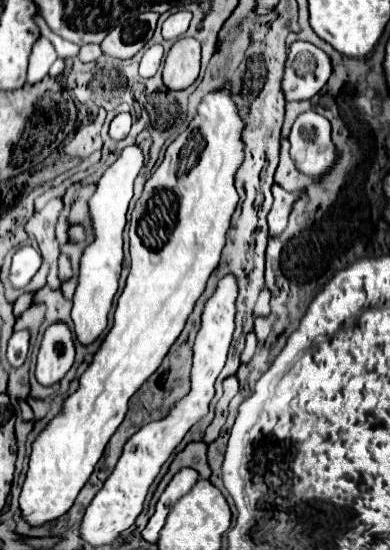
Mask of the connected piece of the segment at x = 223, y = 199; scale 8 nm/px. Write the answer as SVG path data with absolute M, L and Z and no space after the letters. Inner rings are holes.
M226 83L218 91L208 93L200 105L188 129L180 133L166 149L162 163L146 181L142 197L132 211L130 223L130 255L132 267L126 287L118 299L114 313L114 327L104 337L92 363L80 377L76 393L64 399L60 413L40 431L32 443L30 467L20 493L20 509L30 525L42 525L64 515L78 491L84 487L94 471L94 465L104 453L106 443L122 423L128 411L128 399L140 389L140 385L158 369L164 355L186 325L188 315L194 309L196 299L202 295L210 273L220 261L224 247L224 235L230 225L230 217L238 205L238 193L234 187L234 175L244 163L244 133L246 121L240 117L236 103L232 101L232 85Z

